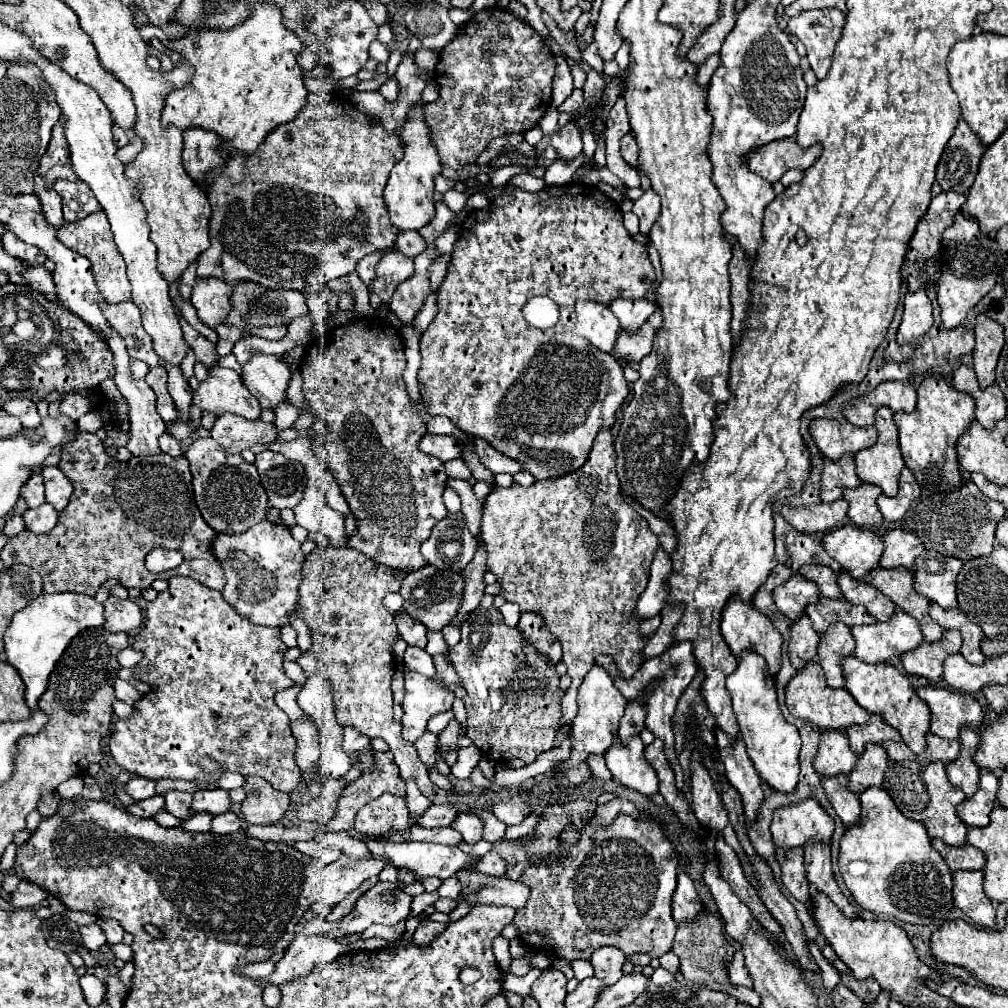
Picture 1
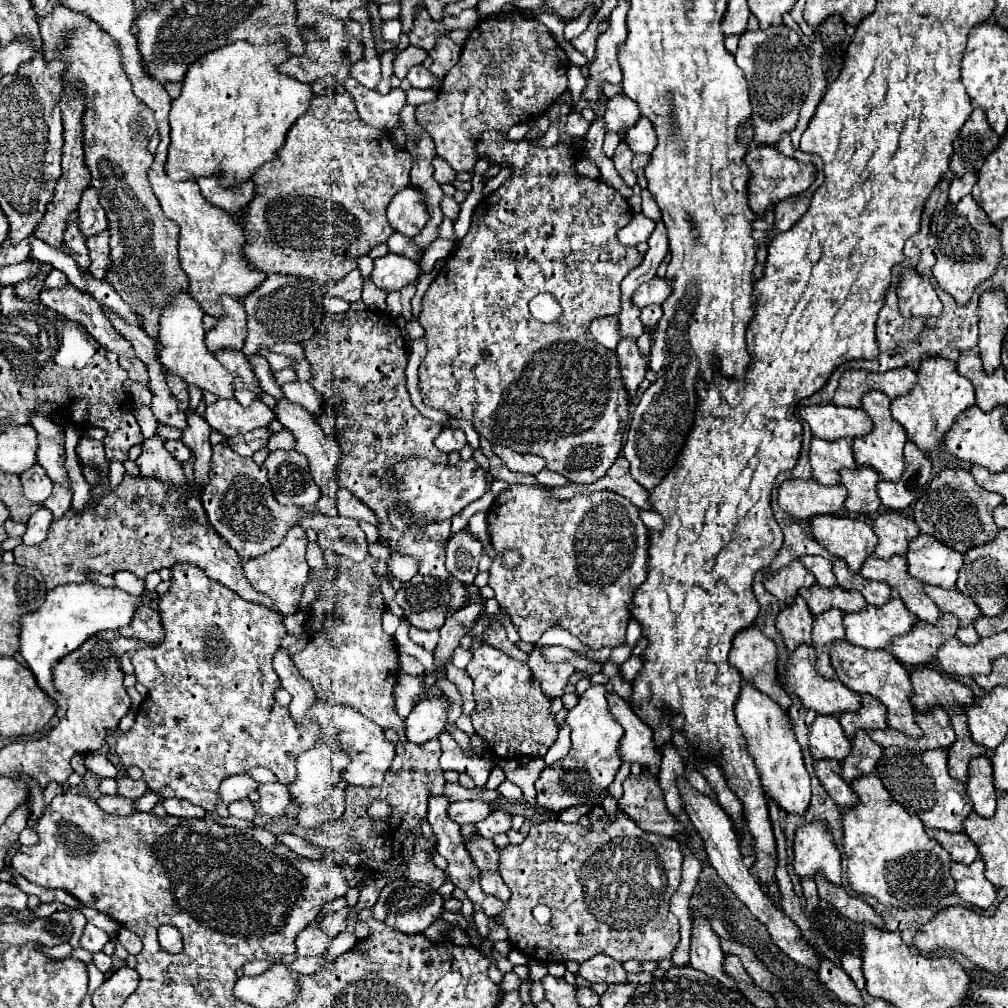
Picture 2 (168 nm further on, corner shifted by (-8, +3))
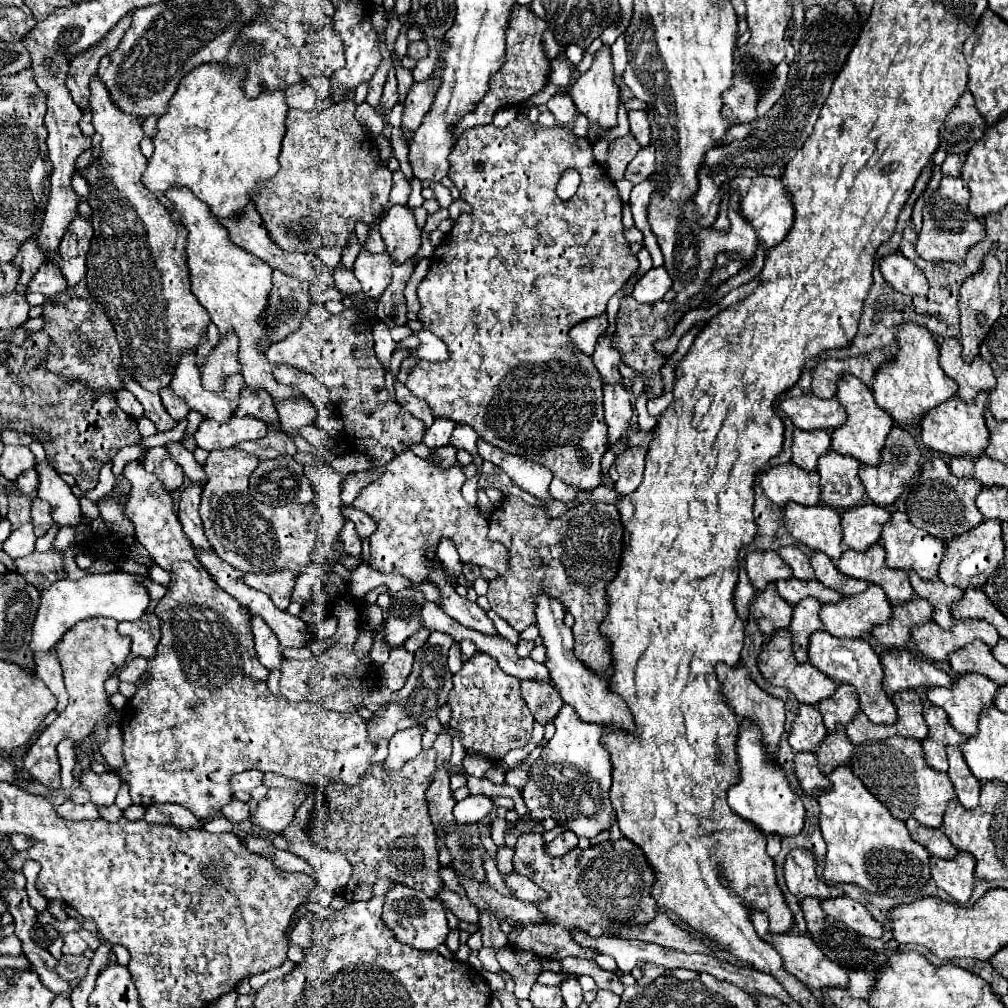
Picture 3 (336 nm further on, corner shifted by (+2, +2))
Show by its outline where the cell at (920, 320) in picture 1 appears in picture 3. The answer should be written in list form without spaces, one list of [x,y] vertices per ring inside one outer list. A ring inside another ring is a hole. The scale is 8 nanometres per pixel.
[[[899,251],[881,257],[881,273],[895,291],[907,295],[927,295],[925,275]]]

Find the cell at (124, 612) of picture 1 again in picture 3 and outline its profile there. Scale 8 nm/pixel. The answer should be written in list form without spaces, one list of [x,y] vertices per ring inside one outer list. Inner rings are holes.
[[[145,613],[137,621],[123,621],[123,623],[119,623],[117,631],[121,635],[131,637],[131,641],[133,641],[131,653],[135,657],[151,659],[155,655],[157,643],[159,643],[159,619],[155,613]]]

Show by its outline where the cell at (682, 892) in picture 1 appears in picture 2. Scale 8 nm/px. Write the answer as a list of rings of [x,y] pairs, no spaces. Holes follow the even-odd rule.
[[[691,910],[691,920],[693,920],[693,930],[691,930],[691,952],[689,952],[689,956],[691,956],[691,966],[693,966],[695,970],[703,970],[707,976],[713,976],[713,978],[717,978],[719,982],[723,982],[723,984],[727,984],[727,986],[733,986],[733,988],[737,990],[735,982],[733,982],[731,978],[727,978],[727,974],[723,972],[723,950],[721,950],[721,940],[719,940],[719,936],[711,930],[709,918],[707,918],[705,914],[697,912],[697,910]]]

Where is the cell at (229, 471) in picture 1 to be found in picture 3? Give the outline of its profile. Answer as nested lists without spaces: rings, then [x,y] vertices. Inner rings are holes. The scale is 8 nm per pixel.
[[[241,449],[211,451],[205,463],[209,477],[201,493],[201,519],[213,551],[231,567],[243,573],[269,573],[289,569],[295,575],[307,569],[313,555],[315,531],[319,525],[317,507],[283,505],[267,507],[249,495],[249,475],[259,465],[259,457]]]

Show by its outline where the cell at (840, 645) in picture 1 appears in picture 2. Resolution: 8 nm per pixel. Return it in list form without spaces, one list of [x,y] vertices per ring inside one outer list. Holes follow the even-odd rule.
[[[831,608],[821,616],[815,616],[815,626],[813,626],[813,648],[817,650],[817,672],[823,678],[835,678],[835,670],[829,658],[829,648],[837,640],[845,640],[843,612]]]

